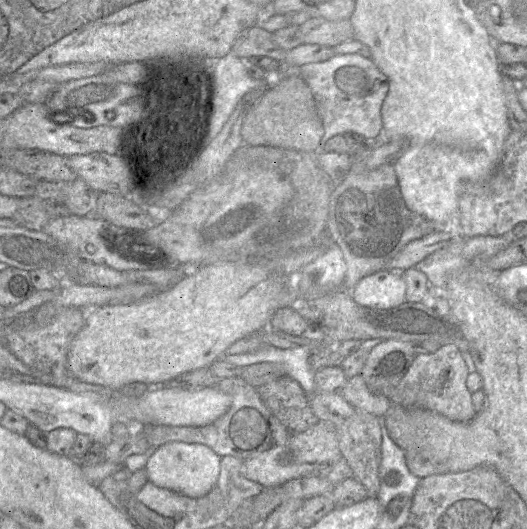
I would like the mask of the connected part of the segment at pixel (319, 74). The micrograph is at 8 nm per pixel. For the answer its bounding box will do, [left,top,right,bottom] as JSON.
[299,54,389,146]

